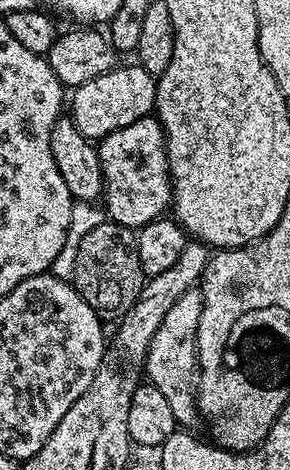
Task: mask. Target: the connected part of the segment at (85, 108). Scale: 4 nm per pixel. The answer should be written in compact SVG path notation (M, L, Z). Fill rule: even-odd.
M131 62L128 68L116 66L74 89L72 96L75 97L69 100L70 117L88 141L98 141L121 126L129 126L143 116L152 115L156 83L156 77L150 76L138 63Z

